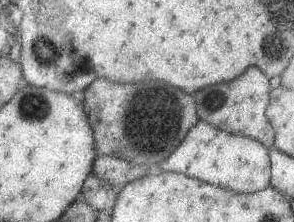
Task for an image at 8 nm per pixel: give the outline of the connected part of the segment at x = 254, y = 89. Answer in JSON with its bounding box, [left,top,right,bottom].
[194,66,276,149]

